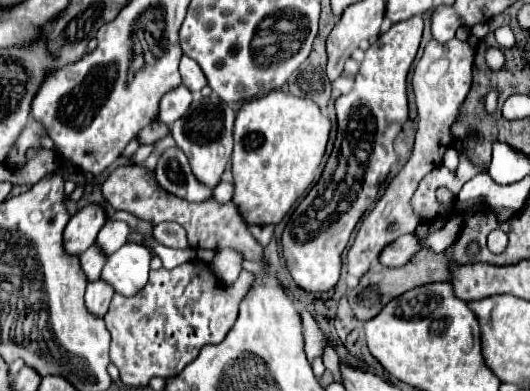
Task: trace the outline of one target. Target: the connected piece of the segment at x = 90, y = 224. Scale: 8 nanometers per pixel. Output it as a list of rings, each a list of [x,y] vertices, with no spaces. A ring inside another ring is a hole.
[[[88,204],[80,212],[76,212],[66,230],[64,230],[64,246],[70,254],[82,254],[92,242],[96,242],[96,236],[100,228],[106,224],[108,214],[100,204]]]

